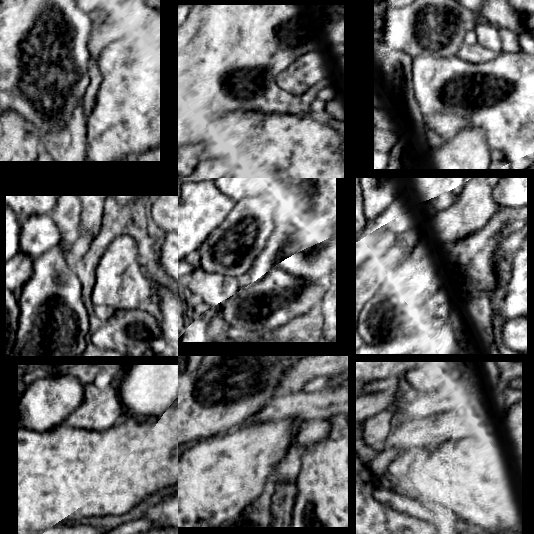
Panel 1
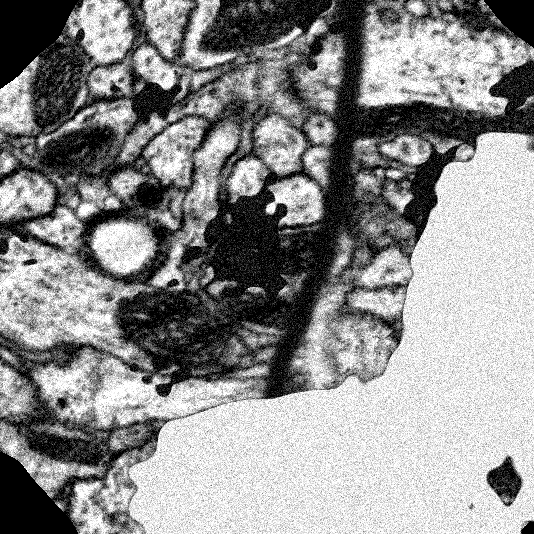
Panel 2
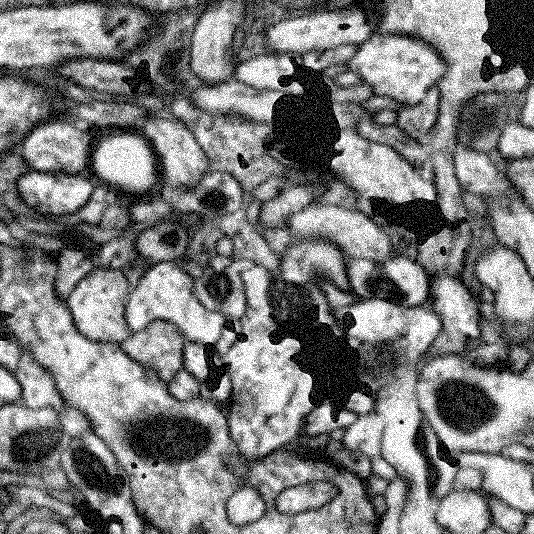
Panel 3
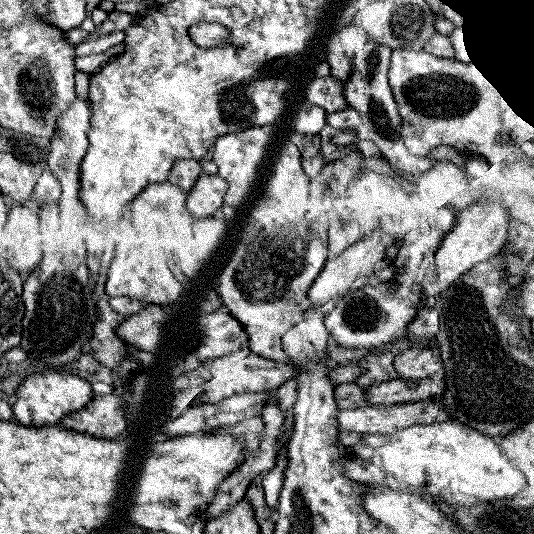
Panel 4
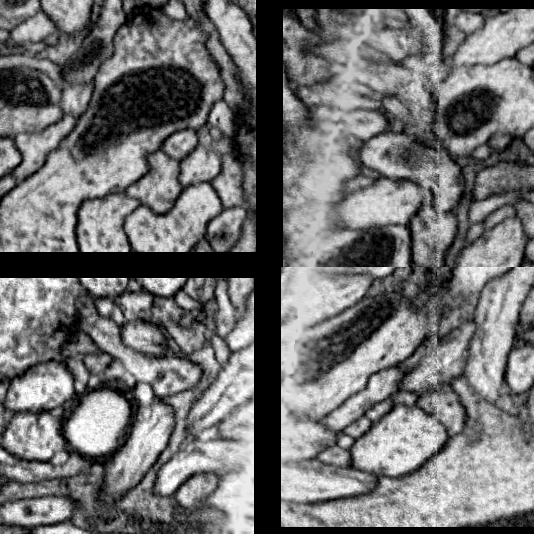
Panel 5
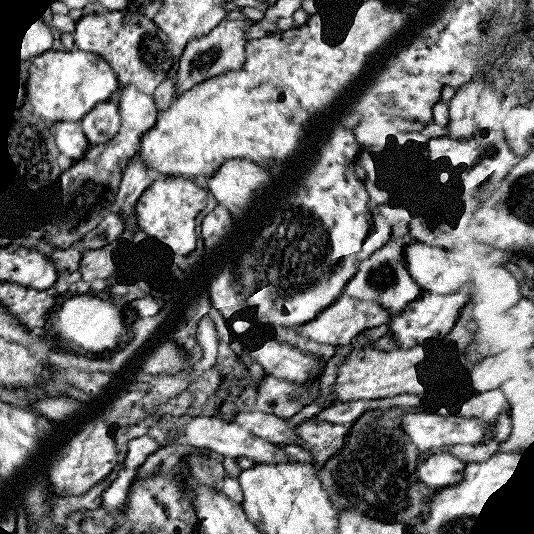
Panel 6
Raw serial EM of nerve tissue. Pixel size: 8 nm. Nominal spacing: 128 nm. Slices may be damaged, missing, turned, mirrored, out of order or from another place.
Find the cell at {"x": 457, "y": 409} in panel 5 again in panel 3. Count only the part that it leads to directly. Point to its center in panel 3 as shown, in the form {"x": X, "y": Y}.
{"x": 417, "y": 120}

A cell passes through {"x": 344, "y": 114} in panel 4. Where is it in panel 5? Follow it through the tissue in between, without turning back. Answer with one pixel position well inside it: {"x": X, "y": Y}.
{"x": 367, "y": 124}

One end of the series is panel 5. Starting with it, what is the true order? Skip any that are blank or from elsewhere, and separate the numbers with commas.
5, 3, 6, 4, 1, 2

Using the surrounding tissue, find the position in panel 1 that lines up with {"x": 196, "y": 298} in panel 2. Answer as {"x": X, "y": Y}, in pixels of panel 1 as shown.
{"x": 226, "y": 325}

